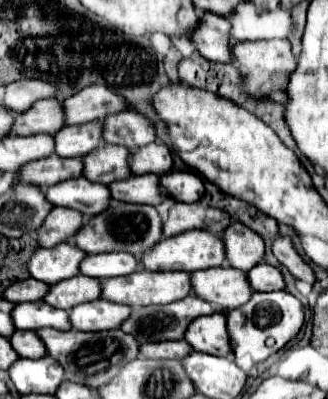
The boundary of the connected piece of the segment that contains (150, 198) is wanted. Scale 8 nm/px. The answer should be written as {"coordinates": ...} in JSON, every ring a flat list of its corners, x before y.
{"coordinates":[[129,175,127,179,119,179,115,183,109,183,109,193,117,201,125,203,147,203,147,205,159,205,167,197,159,191,159,175]]}

